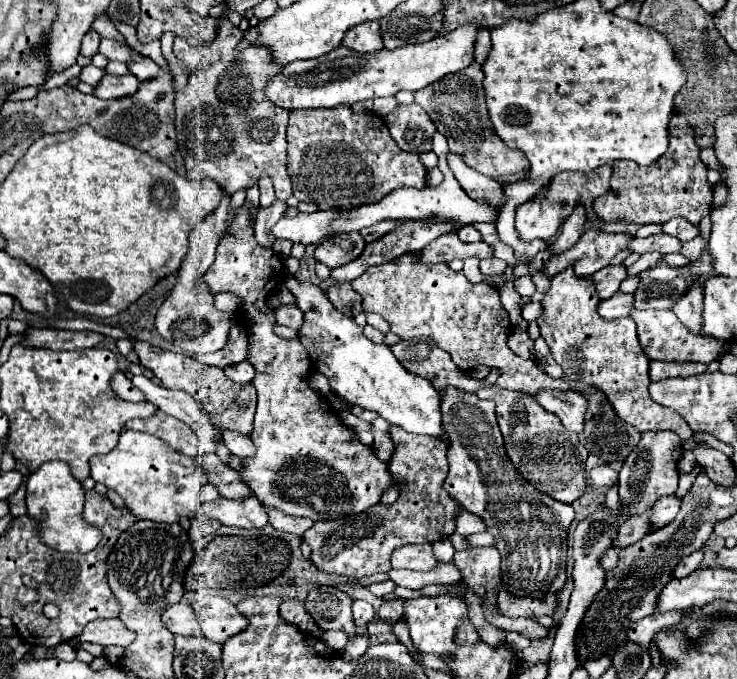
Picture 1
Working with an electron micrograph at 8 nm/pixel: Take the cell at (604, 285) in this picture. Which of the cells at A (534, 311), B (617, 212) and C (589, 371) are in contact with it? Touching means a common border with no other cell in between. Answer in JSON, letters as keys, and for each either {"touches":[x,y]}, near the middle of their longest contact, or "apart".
{"A":"apart","B":"apart","C":{"touches":[594,288]}}

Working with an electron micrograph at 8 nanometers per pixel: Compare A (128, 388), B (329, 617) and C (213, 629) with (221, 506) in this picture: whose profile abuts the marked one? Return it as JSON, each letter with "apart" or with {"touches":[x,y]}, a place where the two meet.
{"A":"apart","B":"apart","C":"apart"}

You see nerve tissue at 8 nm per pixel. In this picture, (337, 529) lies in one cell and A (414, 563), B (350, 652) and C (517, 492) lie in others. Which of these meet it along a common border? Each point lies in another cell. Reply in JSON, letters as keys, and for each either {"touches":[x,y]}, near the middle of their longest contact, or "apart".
{"A":{"touches":[404,545]},"B":"apart","C":{"touches":[445,479]}}

